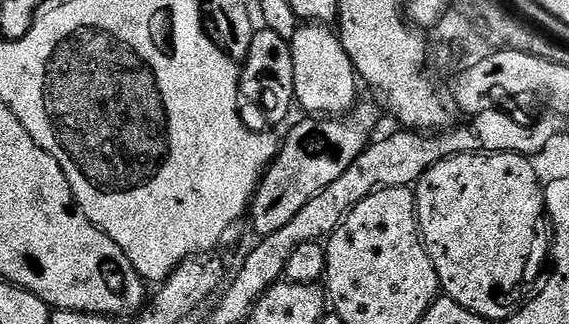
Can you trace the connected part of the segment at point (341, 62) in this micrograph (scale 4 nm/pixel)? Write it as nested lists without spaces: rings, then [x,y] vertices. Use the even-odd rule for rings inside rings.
[[[318,23],[301,25],[290,40],[292,45],[292,56],[294,57],[294,93],[296,103],[304,106],[309,116],[312,117],[343,117],[356,106],[356,83],[358,76],[356,66],[350,61],[346,49],[340,44],[339,34],[331,26]]]

